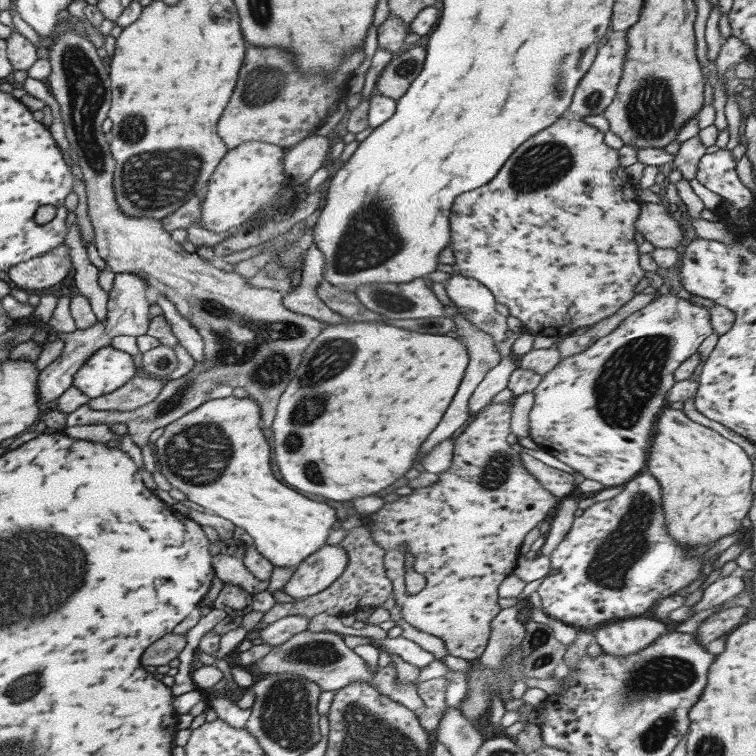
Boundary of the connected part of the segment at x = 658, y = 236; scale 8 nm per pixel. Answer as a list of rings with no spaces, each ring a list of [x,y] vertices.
[[[641,202],[635,229],[655,248],[674,249],[684,243],[686,222],[658,203]]]

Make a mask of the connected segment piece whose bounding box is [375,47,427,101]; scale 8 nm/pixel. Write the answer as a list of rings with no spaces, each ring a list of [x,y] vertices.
[[[414,47],[394,55],[377,78],[375,89],[379,94],[397,101],[420,74],[426,51],[424,47]]]

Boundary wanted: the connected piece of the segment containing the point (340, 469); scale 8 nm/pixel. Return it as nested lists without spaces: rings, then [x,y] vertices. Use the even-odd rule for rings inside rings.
[[[378,321],[329,323],[329,326],[330,328],[324,328],[324,332],[320,333],[320,336],[316,336],[312,340],[312,344],[304,350],[302,361],[294,376],[290,379],[290,384],[284,390],[284,394],[280,398],[280,404],[277,405],[278,412],[276,412],[271,426],[272,432],[274,432],[274,436],[272,436],[274,438],[274,460],[276,460],[276,466],[280,468],[280,474],[282,474],[284,482],[290,484],[294,490],[308,492],[308,494],[318,494],[318,496],[338,500],[338,502],[342,502],[342,500],[352,502],[353,498],[370,496],[370,494],[376,494],[376,492],[392,486],[394,480],[402,478],[412,468],[414,458],[416,458],[422,442],[438,426],[438,422],[442,420],[448,404],[452,402],[452,398],[458,390],[458,384],[464,378],[470,358],[466,346],[460,340],[446,335],[418,334],[418,332],[410,332],[410,330],[404,330],[404,328],[378,324]]]

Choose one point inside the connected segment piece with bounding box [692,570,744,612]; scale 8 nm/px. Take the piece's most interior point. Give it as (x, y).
(722, 590)

